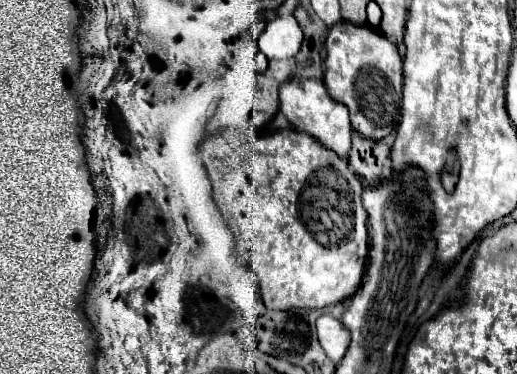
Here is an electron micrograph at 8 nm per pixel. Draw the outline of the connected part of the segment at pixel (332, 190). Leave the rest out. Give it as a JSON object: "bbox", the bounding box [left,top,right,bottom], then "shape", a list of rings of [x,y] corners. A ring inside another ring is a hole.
{"bbox":[198,129,368,309],"shape":[[[224,129],[206,135],[198,145],[198,155],[212,181],[214,203],[226,227],[236,237],[238,259],[242,259],[242,265],[248,261],[248,269],[254,273],[268,309],[324,309],[350,299],[358,291],[368,259],[368,231],[354,227],[354,231],[348,233],[354,237],[338,239],[334,245],[324,247],[310,231],[322,233],[322,229],[314,227],[314,217],[302,217],[304,193],[304,201],[308,201],[312,211],[322,211],[322,217],[326,209],[334,213],[332,217],[320,217],[324,235],[336,229],[352,229],[352,225],[348,225],[352,219],[348,183],[338,173],[332,173],[332,169],[324,169],[342,165],[342,159],[338,159],[334,151],[324,149],[312,135],[296,129],[282,129],[268,137]],[[340,221],[346,221],[346,225],[340,227]]]}

